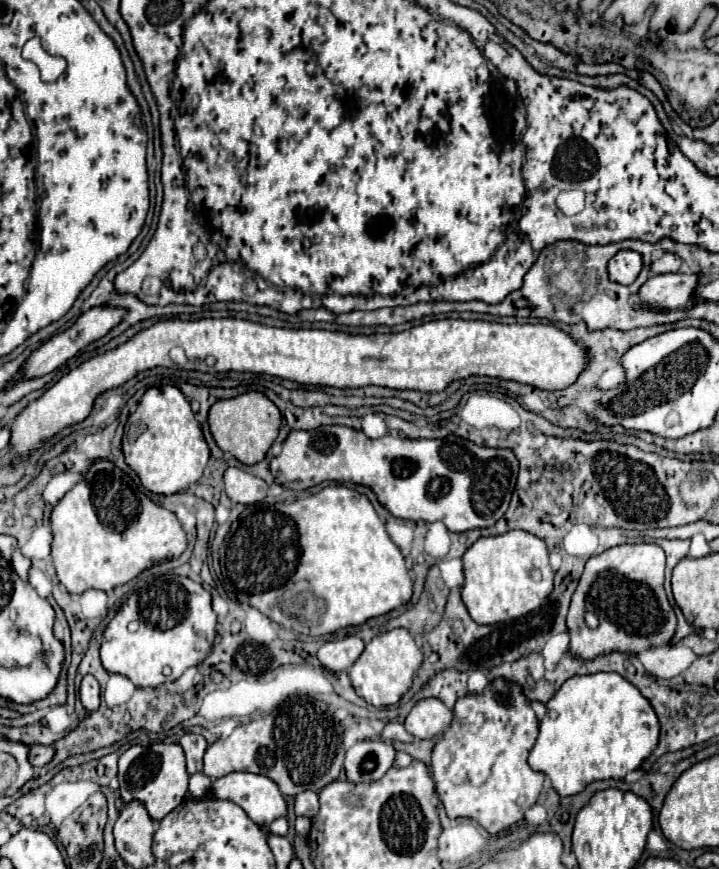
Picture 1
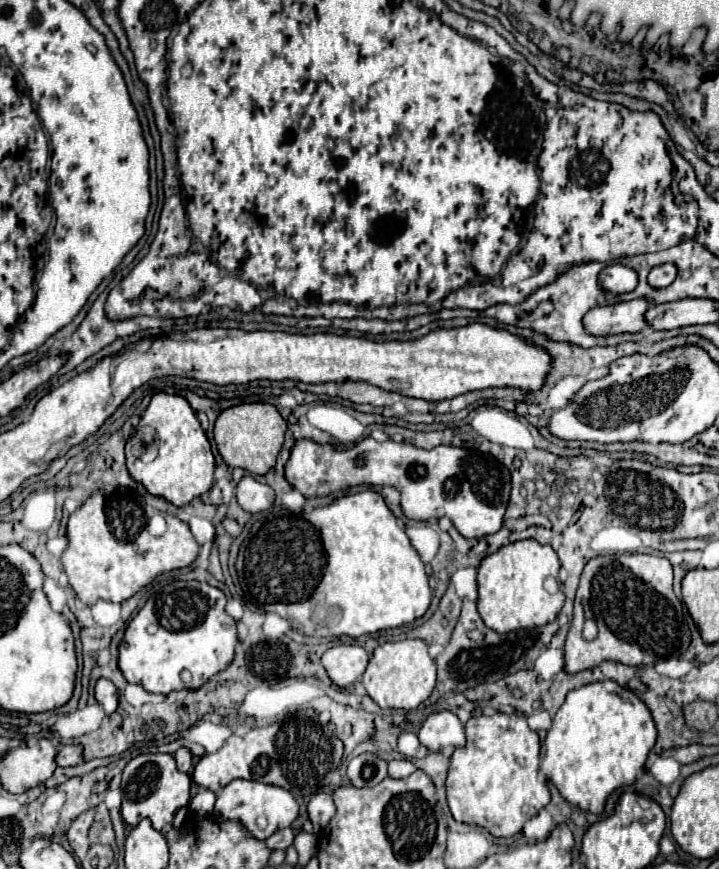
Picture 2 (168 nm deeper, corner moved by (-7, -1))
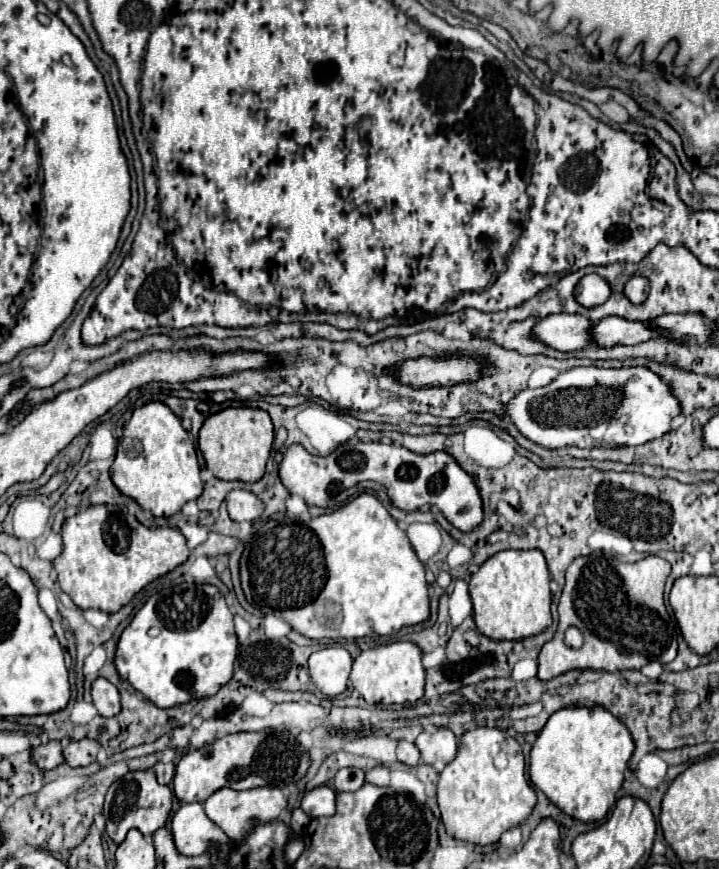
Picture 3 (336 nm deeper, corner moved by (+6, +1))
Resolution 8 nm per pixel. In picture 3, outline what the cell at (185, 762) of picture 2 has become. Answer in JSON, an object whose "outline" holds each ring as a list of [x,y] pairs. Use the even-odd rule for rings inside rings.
{"outline":[[[172,762],[170,764],[156,764],[154,774],[160,784],[170,784],[174,778],[174,764]]]}

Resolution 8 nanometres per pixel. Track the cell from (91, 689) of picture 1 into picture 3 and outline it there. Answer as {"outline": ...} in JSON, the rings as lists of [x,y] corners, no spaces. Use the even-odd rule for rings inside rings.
{"outline":[[[96,678],[94,680],[94,684],[92,684],[92,700],[94,700],[94,706],[98,708],[100,716],[110,718],[110,716],[116,716],[122,710],[120,692],[106,678]]]}

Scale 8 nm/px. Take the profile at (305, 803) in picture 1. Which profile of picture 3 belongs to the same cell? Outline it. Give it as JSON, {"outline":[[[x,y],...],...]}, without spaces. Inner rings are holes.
{"outline":[[[318,786],[310,790],[302,800],[302,810],[310,818],[332,816],[336,812],[336,792],[328,786]]]}

